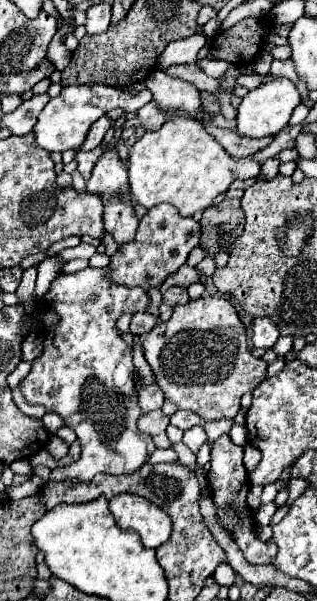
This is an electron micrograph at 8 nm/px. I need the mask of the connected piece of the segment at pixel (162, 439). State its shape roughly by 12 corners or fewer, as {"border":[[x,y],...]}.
{"border":[[162,410],[142,415],[138,428],[147,430],[157,448],[169,448],[165,434],[169,416]]}

